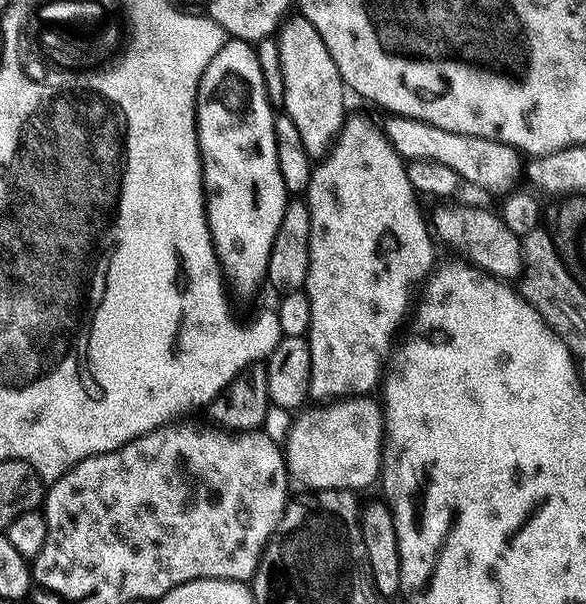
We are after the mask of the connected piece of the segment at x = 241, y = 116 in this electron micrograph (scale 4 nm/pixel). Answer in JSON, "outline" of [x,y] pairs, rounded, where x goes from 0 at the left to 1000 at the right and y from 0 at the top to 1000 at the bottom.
{"outline":[[[394,63],[379,76],[375,88],[362,94],[355,114],[348,114],[338,142],[334,202],[341,303],[348,311],[352,366],[365,399],[365,421],[391,474],[399,474],[413,488],[430,487],[456,460],[471,379],[478,379],[491,334],[488,301],[474,272],[474,235],[468,219],[471,184],[461,175],[464,166],[454,151],[439,83],[422,66]]]}

